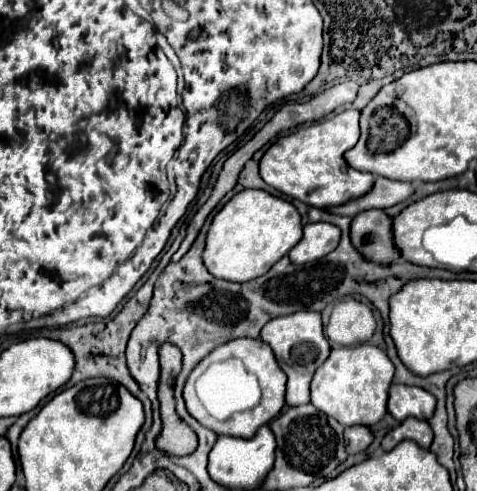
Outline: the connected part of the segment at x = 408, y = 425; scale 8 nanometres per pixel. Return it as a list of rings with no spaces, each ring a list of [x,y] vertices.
[[[407,417],[401,425],[397,425],[395,429],[391,429],[385,437],[383,437],[383,451],[389,451],[393,449],[397,443],[405,441],[405,439],[411,439],[415,443],[419,443],[423,449],[429,449],[431,441],[433,441],[433,431],[429,427],[427,421],[419,421],[419,419],[413,419],[413,417]]]

